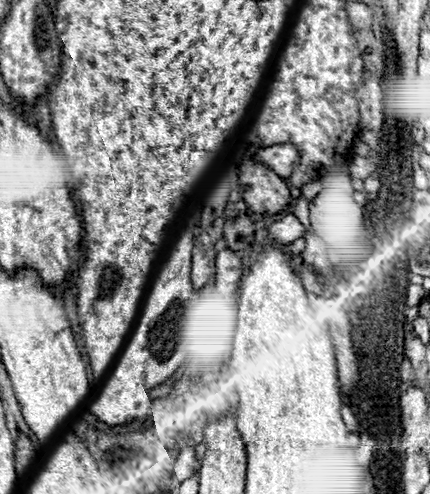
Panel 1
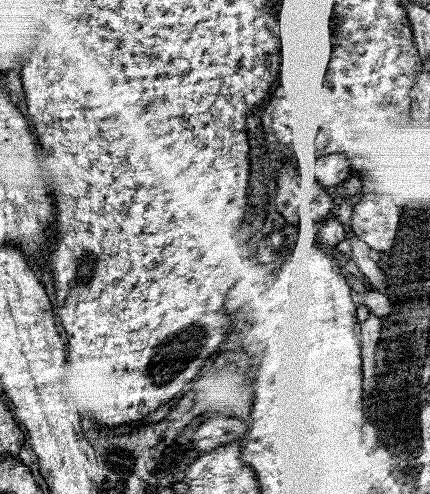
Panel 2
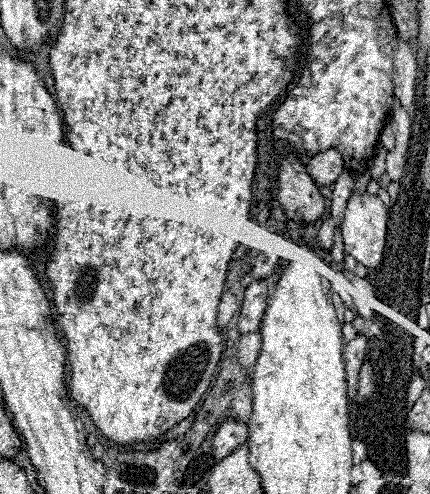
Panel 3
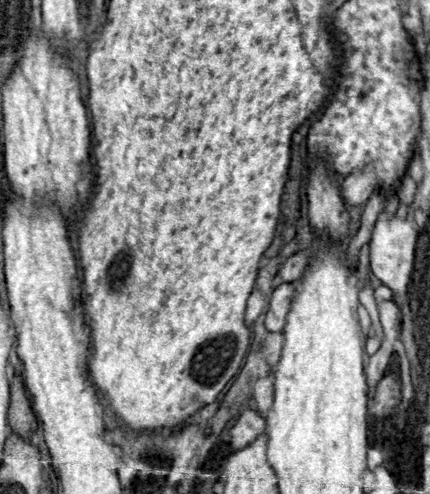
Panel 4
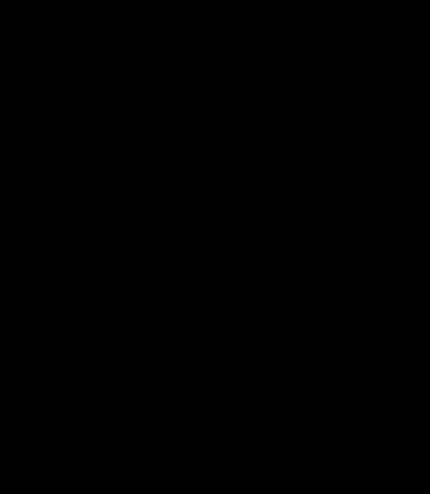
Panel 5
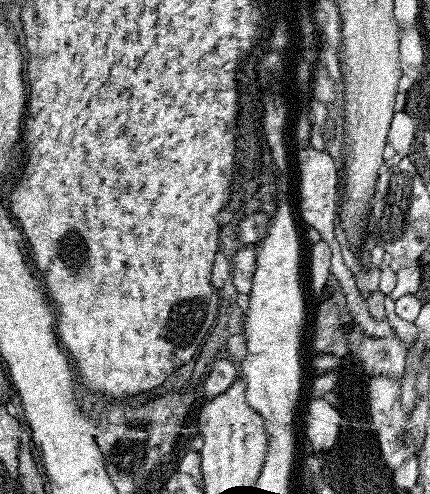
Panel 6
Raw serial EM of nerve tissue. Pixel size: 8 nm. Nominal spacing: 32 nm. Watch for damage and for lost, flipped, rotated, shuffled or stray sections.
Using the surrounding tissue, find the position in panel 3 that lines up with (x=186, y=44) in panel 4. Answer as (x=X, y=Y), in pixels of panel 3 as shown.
(x=148, y=25)

